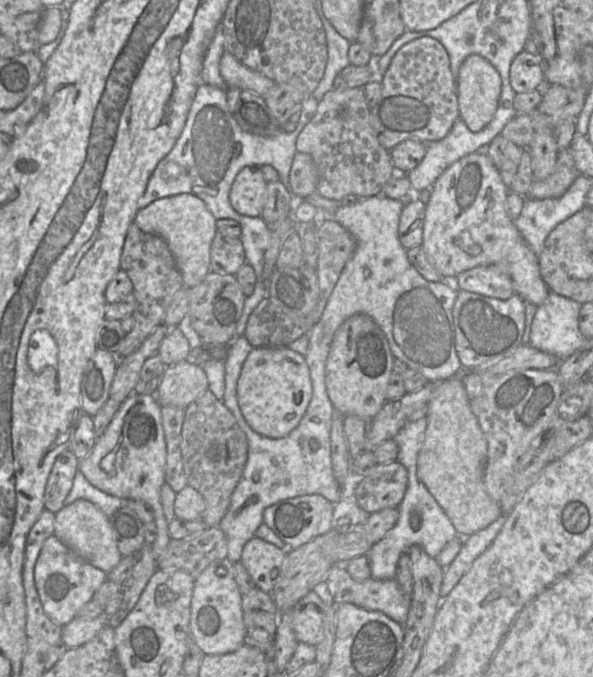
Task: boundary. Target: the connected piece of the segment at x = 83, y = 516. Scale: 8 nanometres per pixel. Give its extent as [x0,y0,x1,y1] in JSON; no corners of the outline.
[54,499,122,572]

